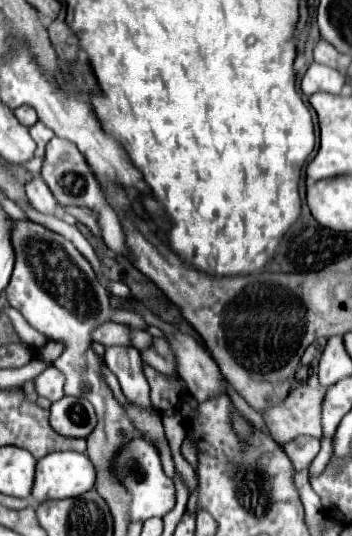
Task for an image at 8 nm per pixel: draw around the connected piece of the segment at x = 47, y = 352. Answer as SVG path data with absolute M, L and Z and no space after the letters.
M50 340L39 350L39 356L47 361L54 361L64 349L64 344Z

